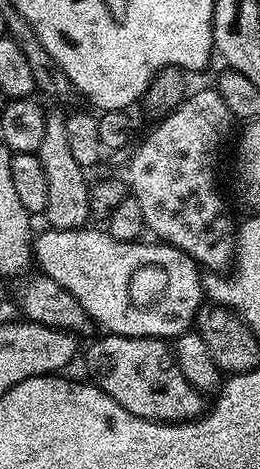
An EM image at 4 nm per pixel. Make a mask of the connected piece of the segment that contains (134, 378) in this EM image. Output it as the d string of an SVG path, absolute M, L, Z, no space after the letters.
M102 335L86 353L86 373L92 384L116 399L124 411L149 421L193 421L204 412L203 394L184 379L173 348L161 337Z

